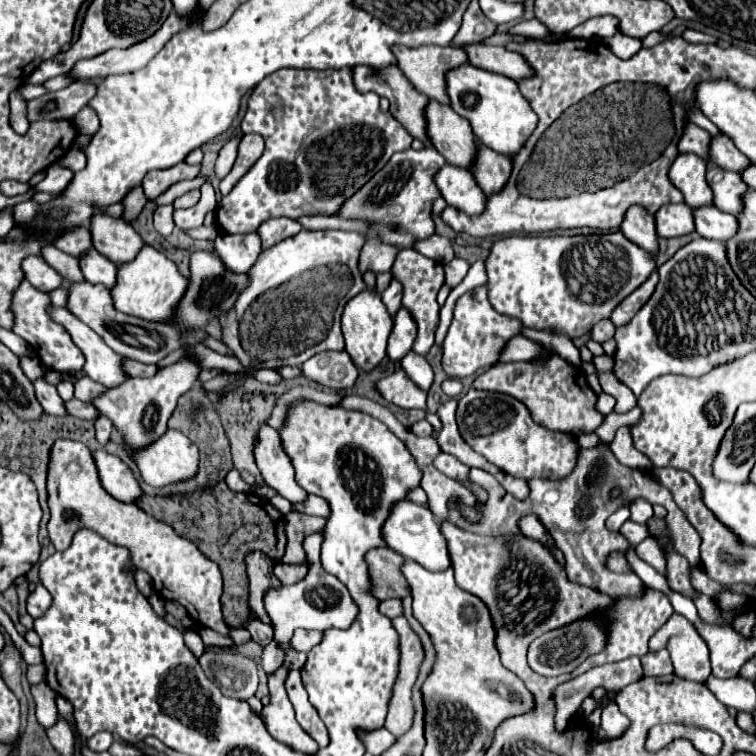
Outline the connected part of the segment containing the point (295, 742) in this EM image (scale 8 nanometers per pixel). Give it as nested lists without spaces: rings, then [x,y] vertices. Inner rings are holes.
[[[285,670],[277,672],[275,676],[271,676],[269,704],[263,706],[263,712],[260,713],[261,720],[265,722],[267,732],[273,738],[277,738],[279,742],[291,746],[297,752],[315,754],[319,750],[319,746],[297,724],[293,704],[289,702],[287,694],[285,694],[285,688],[283,688],[283,676],[285,676]]]

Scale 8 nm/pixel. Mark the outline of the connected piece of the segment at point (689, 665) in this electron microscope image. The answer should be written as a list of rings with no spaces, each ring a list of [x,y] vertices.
[[[671,614],[671,620],[651,636],[649,652],[663,648],[669,652],[677,676],[695,682],[705,682],[709,678],[709,648],[685,616]]]

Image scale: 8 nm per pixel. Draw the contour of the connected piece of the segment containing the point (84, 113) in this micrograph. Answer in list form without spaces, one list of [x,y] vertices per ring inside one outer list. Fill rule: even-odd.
[[[89,106],[82,108],[74,117],[74,123],[80,134],[93,136],[99,129],[99,119],[96,112]],[[93,118],[93,122],[91,122]]]

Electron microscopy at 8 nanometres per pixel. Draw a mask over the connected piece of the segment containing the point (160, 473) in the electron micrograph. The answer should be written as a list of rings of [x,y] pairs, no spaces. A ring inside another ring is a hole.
[[[167,430],[161,436],[161,440],[157,440],[155,444],[151,444],[145,450],[139,450],[133,454],[133,460],[137,462],[143,480],[155,488],[163,488],[169,484],[191,480],[191,476],[197,474],[199,458],[201,458],[199,448],[183,432],[177,432],[177,430]]]

